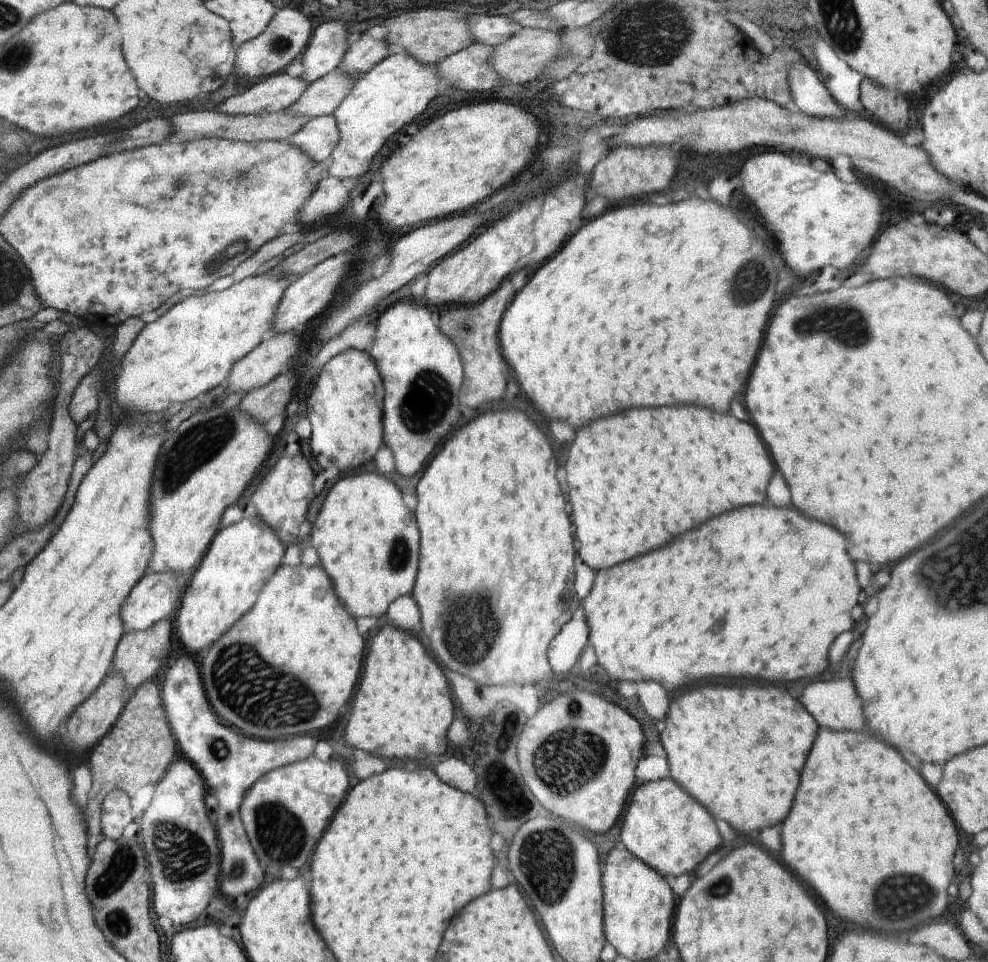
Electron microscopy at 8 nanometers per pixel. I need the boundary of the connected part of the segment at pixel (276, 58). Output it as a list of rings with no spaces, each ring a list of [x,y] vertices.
[[[292,8],[279,9],[270,24],[254,38],[243,42],[235,49],[235,61],[231,74],[242,78],[258,78],[284,72],[285,68],[308,46],[312,36],[310,20],[301,10]]]

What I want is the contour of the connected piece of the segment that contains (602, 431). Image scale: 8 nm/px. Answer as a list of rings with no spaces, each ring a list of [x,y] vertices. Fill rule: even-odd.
[[[672,406],[672,408],[638,408],[638,410],[624,410],[616,416],[596,420],[588,428],[576,432],[576,438],[572,442],[572,448],[569,449],[568,458],[566,458],[566,476],[568,476],[568,486],[570,486],[570,506],[572,506],[572,522],[576,526],[576,538],[580,540],[578,554],[582,562],[591,569],[599,571],[600,569],[609,569],[616,566],[618,562],[630,560],[636,554],[646,554],[650,550],[662,548],[666,542],[676,538],[678,534],[684,534],[686,530],[706,522],[708,518],[714,518],[722,512],[736,510],[740,506],[754,506],[754,504],[764,504],[766,502],[766,486],[772,478],[774,466],[770,462],[770,456],[766,452],[766,446],[762,444],[756,428],[752,424],[740,422],[730,414],[718,414],[706,408],[696,408],[696,406]]]

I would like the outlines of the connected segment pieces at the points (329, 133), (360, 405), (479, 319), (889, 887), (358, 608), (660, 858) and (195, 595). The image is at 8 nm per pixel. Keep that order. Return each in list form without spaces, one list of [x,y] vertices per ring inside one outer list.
[[[332,114],[312,118],[288,142],[301,148],[317,164],[331,155],[339,145],[339,138],[339,128]]]
[[[349,348],[331,358],[322,368],[315,389],[307,402],[307,417],[312,432],[310,448],[314,458],[324,470],[338,468],[340,472],[354,470],[370,462],[378,449],[384,445],[382,409],[385,390],[373,358],[366,351]]]
[[[508,278],[493,292],[475,305],[440,305],[439,329],[457,348],[464,369],[464,382],[461,384],[459,400],[462,406],[472,410],[482,410],[488,400],[500,400],[506,394],[506,384],[513,376],[513,370],[505,361],[499,345],[499,326],[508,305],[519,289],[521,279]]]
[[[820,729],[802,770],[792,810],[784,820],[782,854],[784,862],[844,922],[878,932],[908,932],[946,912],[946,890],[956,884],[952,864],[958,850],[956,825],[932,788],[896,750],[866,732]]]
[[[370,472],[340,478],[328,492],[312,524],[307,524],[311,546],[316,549],[322,568],[329,576],[335,593],[353,619],[376,617],[387,612],[391,602],[410,595],[419,569],[419,530],[414,512],[402,501],[402,492],[389,478]]]
[[[671,778],[649,782],[636,789],[624,816],[620,840],[636,858],[664,878],[692,872],[722,844],[712,815]]]
[[[257,516],[221,528],[214,535],[209,550],[190,574],[189,585],[173,615],[178,616],[178,636],[188,652],[196,654],[212,646],[254,606],[264,584],[280,566],[285,550],[278,535]]]

